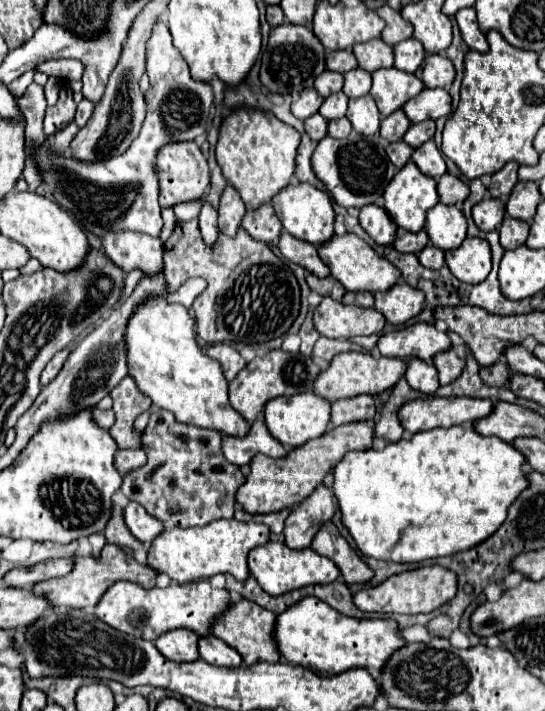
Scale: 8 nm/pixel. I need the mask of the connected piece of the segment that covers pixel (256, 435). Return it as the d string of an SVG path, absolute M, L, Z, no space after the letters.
M256 420L250 426L248 436L244 436L244 438L234 438L234 436L224 438L222 448L224 448L226 460L236 466L248 466L252 456L256 456L260 452L270 458L284 458L288 454L284 450L284 446L274 436L270 436L270 432L262 420Z

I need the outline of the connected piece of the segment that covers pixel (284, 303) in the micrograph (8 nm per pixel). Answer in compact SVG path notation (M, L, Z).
M198 220L178 222L172 236L164 244L164 276L170 292L180 288L188 278L202 276L208 282L208 288L194 300L194 316L196 316L196 332L202 340L214 342L242 342L242 344L262 344L272 338L284 336L292 322L300 312L300 286L294 272L268 248L268 244L260 244L244 232L238 230L236 238L220 234L214 248L206 246L202 234L198 230Z

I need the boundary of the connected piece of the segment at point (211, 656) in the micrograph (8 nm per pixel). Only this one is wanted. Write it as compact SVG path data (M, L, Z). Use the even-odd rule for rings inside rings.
M216 636L200 638L198 650L200 650L200 658L206 660L208 664L212 664L212 666L234 668L234 666L242 664L242 656L232 646L228 646L226 642L222 642Z

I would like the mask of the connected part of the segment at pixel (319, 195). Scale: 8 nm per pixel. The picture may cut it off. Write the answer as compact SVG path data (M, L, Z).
M298 184L298 186L286 186L284 192L278 192L272 200L272 206L284 226L292 236L298 240L310 242L310 244L324 244L334 236L334 208L330 202L330 196L312 184Z

